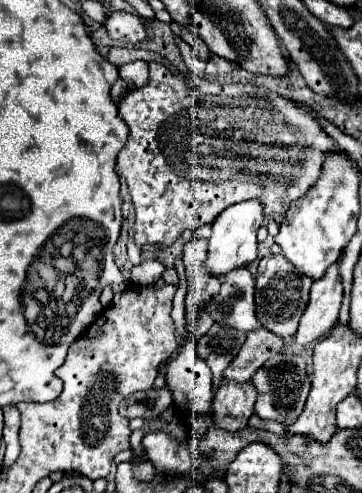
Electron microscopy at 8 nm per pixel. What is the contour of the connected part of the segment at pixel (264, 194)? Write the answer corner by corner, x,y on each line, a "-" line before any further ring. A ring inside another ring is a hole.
157,61
149,63
149,83
143,89
127,91
127,95
121,99
121,103
119,103
119,117
129,127
129,139
127,139
125,147
123,147
123,151
119,153
117,173
119,173
119,177
125,177
129,193
133,197
135,215
137,215
137,221
135,221
135,243
139,247
149,243
149,245
157,245
159,249
165,249
165,247
173,245
183,231
199,229
201,225
211,223
229,205
241,203
241,201
247,201
247,199
261,201
265,221
273,219
273,221
279,223
287,215
287,209
289,209
291,201
303,197
303,193
307,193
307,189
311,185
315,185
315,181
319,179
319,169
323,169
323,157
327,157
327,153
343,153
341,145
337,141
333,141
323,131
321,123
313,115
303,111
303,107
297,101
289,99
289,97
283,97
283,95
279,95
279,93
275,93
271,89
265,89
265,87
239,85
239,83
215,83
213,93
203,89
201,95
199,95
199,93
193,93
193,89
189,87
189,81
185,81
185,77
181,77
177,73
171,73
163,63
157,63

